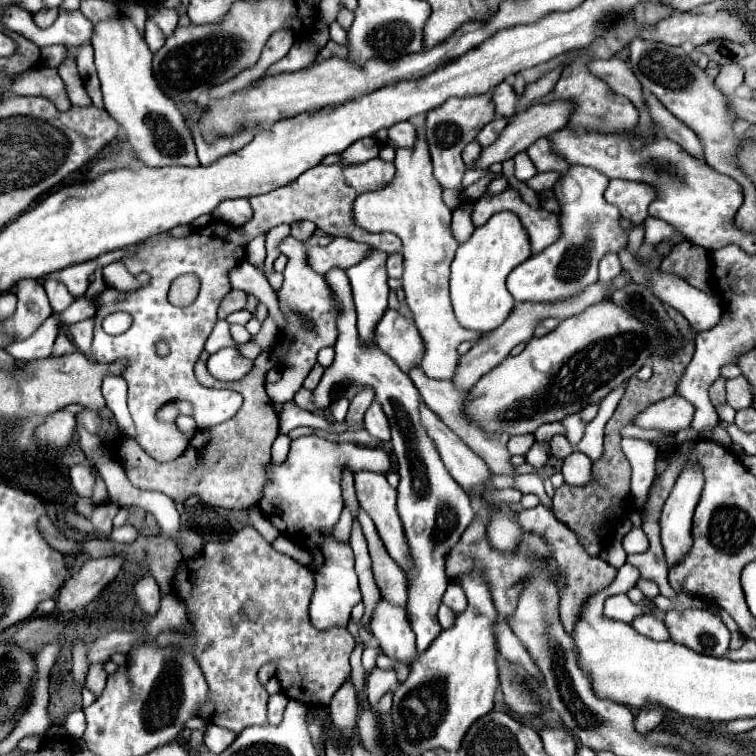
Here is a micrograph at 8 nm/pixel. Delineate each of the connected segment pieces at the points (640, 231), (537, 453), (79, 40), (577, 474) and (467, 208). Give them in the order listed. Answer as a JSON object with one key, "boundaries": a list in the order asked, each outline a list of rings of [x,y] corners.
{"boundaries":[[[[635,227],[629,231],[629,244],[628,249],[633,250],[638,247],[644,241],[645,227]]],[[[537,441],[537,443],[533,443],[533,447],[527,451],[525,463],[531,465],[531,467],[535,467],[535,469],[541,469],[541,467],[547,463],[549,455],[551,455],[549,443],[539,443],[539,441]]],[[[59,9],[59,17],[49,29],[33,27],[33,33],[29,33],[29,39],[39,45],[53,45],[53,43],[65,43],[79,47],[83,43],[89,43],[93,33],[93,23],[83,17],[81,11],[65,11]]],[[[571,453],[561,469],[567,485],[585,485],[591,481],[591,461],[583,453]]],[[[467,201],[463,203],[461,207],[457,207],[453,211],[453,223],[451,223],[451,229],[453,229],[453,235],[459,243],[463,243],[475,229],[475,225],[471,223],[471,211],[473,211],[473,203]]]]}

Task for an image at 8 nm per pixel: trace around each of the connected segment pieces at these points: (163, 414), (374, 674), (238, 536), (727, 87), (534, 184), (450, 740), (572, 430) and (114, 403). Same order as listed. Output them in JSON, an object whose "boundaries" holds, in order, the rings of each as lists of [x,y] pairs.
{"boundaries":[[[[173,402],[165,404],[157,413],[157,418],[166,422],[174,422],[178,417],[178,410]]],[[[375,667],[369,675],[367,675],[367,695],[369,695],[369,703],[371,707],[377,705],[377,701],[385,695],[392,691],[395,686],[398,685],[398,680],[395,671],[383,671],[379,667]]],[[[243,527],[229,541],[205,543],[201,555],[183,559],[177,565],[173,591],[187,607],[189,623],[183,631],[173,629],[162,632],[156,641],[159,647],[183,645],[197,657],[201,671],[209,683],[209,699],[199,713],[207,723],[217,723],[231,729],[233,733],[241,733],[249,725],[265,723],[269,694],[258,683],[257,673],[267,663],[275,663],[275,677],[283,689],[283,695],[299,703],[303,701],[305,705],[327,707],[333,693],[349,677],[349,655],[355,649],[355,641],[347,629],[317,631],[309,623],[307,607],[313,587],[315,583],[311,571],[307,567],[301,567],[291,557],[277,553],[271,543],[267,543],[253,527]]],[[[739,65],[721,67],[721,73],[717,75],[715,83],[717,83],[717,87],[721,87],[727,93],[727,97],[731,97],[733,91],[743,83],[743,69]]],[[[549,171],[549,173],[539,173],[535,175],[533,179],[527,181],[527,185],[533,189],[533,191],[545,191],[545,189],[551,189],[555,185],[555,181],[559,179],[559,175],[555,171]]],[[[477,573],[461,575],[457,581],[469,601],[467,611],[457,615],[451,629],[445,629],[427,651],[423,651],[411,665],[409,677],[399,683],[393,693],[391,717],[397,731],[395,743],[405,755],[421,755],[423,751],[457,751],[465,731],[493,709],[493,695],[497,691],[497,647],[493,637],[493,623],[499,619],[489,589]]],[[[579,413],[563,417],[559,423],[565,427],[565,431],[567,431],[565,437],[569,439],[569,443],[571,443],[571,445],[577,445],[577,443],[581,441],[583,433],[585,433],[585,423],[583,423],[583,419],[579,417]]],[[[107,375],[103,379],[103,397],[107,401],[107,407],[113,411],[119,431],[125,437],[135,437],[135,427],[129,417],[127,409],[127,383],[119,375]]]]}

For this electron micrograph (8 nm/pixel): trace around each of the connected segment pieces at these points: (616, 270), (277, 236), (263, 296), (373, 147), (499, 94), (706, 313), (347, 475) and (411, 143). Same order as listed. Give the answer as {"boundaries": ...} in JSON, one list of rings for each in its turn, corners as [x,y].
{"boundaries":[[[[607,253],[601,263],[599,263],[599,279],[603,279],[605,283],[611,281],[615,275],[619,275],[623,271],[621,261],[617,257],[617,253]]],[[[279,225],[275,227],[271,233],[267,233],[267,259],[265,259],[265,271],[267,273],[273,273],[273,261],[281,255],[279,251],[279,243],[283,241],[283,237],[289,237],[291,235],[291,227],[287,225]]],[[[241,261],[241,265],[237,265],[237,269],[231,271],[229,279],[231,279],[233,289],[241,289],[249,295],[255,295],[261,303],[265,303],[269,309],[269,315],[273,317],[277,327],[285,325],[285,317],[277,305],[277,293],[271,289],[271,285],[263,277],[263,273],[257,271],[257,267],[253,267],[247,261]]],[[[375,137],[359,139],[357,143],[353,143],[341,153],[341,163],[361,163],[361,161],[373,159],[377,157],[379,149],[381,149],[381,143]]],[[[503,81],[501,85],[497,85],[493,89],[493,103],[495,103],[495,111],[503,117],[513,117],[517,113],[517,93],[511,87],[511,83]]],[[[653,271],[649,275],[653,293],[677,309],[695,331],[705,331],[717,325],[723,307],[721,297],[713,291],[701,291],[685,283],[681,277],[671,273]]],[[[343,471],[343,499],[349,505],[353,519],[357,519],[357,497],[355,497],[355,487],[353,487],[353,473]]],[[[401,121],[401,123],[395,123],[391,129],[389,129],[389,139],[393,139],[399,147],[415,147],[417,143],[417,127],[411,125],[409,121]]]]}

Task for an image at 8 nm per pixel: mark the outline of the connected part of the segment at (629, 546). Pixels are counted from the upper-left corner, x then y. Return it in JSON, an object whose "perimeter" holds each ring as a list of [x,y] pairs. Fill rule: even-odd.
{"perimeter":[[[631,527],[631,531],[623,537],[623,549],[633,555],[633,553],[645,553],[649,549],[649,539],[643,533],[641,527]]]}

